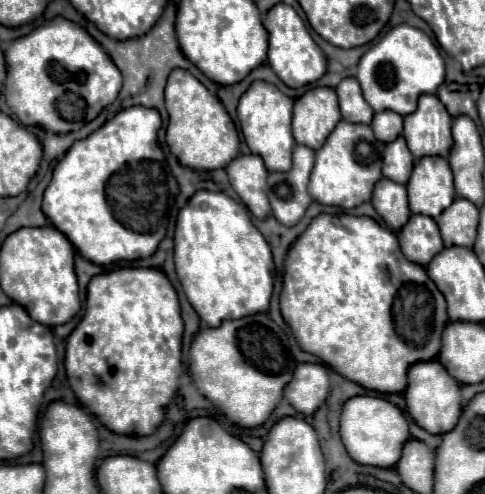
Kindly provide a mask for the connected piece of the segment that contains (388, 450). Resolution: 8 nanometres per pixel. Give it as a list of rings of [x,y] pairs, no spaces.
[[[353,396],[343,404],[341,440],[349,456],[359,464],[393,468],[399,462],[401,448],[409,440],[409,426],[403,412],[381,396]]]

